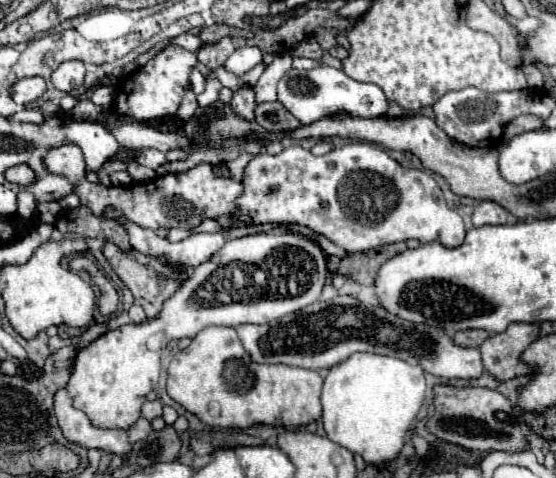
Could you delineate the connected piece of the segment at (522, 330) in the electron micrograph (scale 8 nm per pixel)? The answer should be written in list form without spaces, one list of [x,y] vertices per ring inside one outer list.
[[[510,324],[506,332],[492,334],[480,344],[484,368],[500,382],[532,372],[520,362],[520,354],[538,338],[538,324]]]

